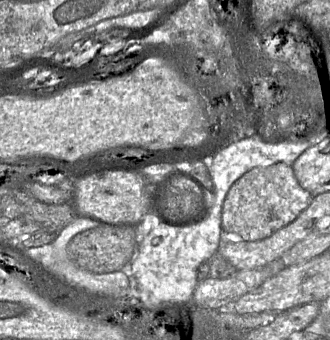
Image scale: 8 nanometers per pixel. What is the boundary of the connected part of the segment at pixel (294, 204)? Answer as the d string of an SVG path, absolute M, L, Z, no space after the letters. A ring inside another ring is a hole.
M276 163L256 167L241 176L229 189L222 208L222 230L234 233L245 241L257 241L269 237L275 231L292 222L312 201L313 195L303 189L296 179L292 166Z

